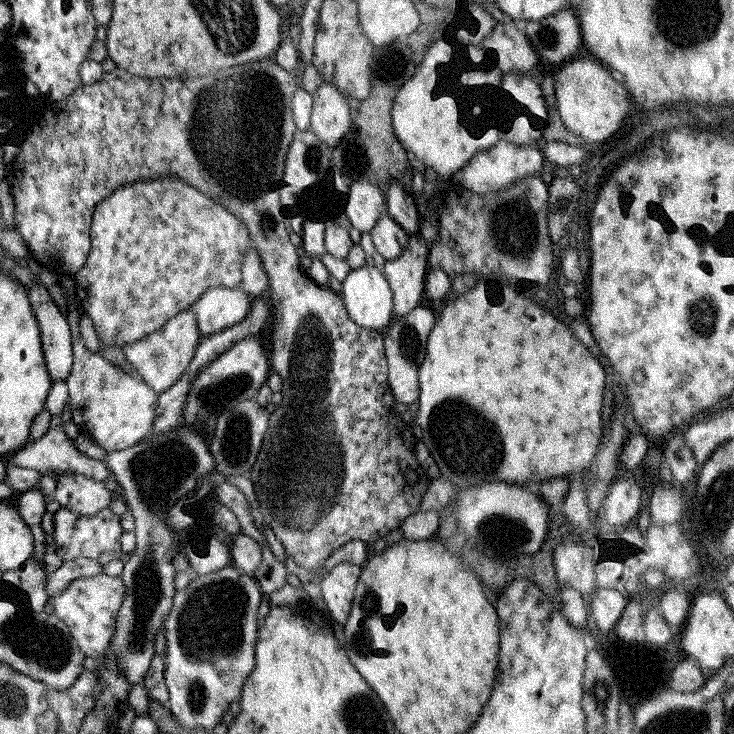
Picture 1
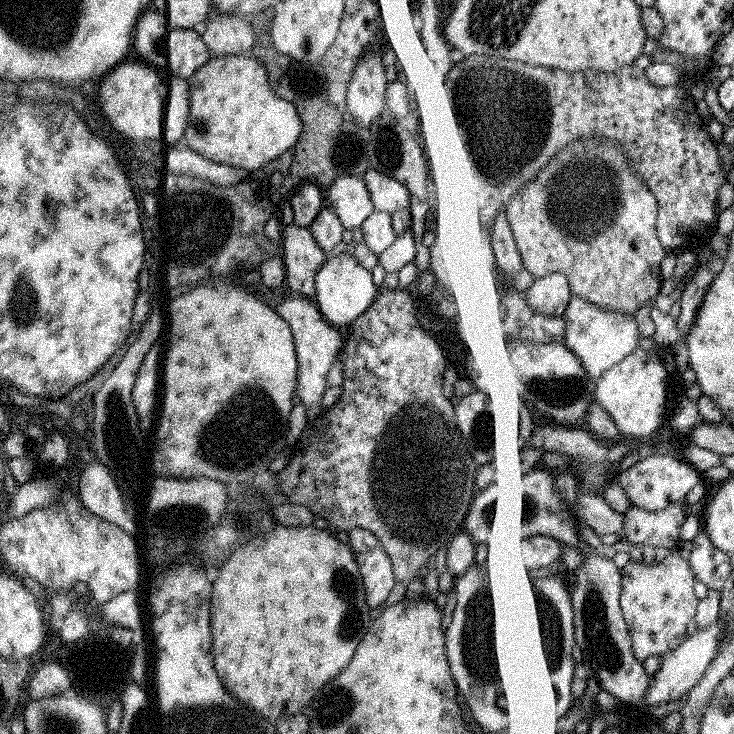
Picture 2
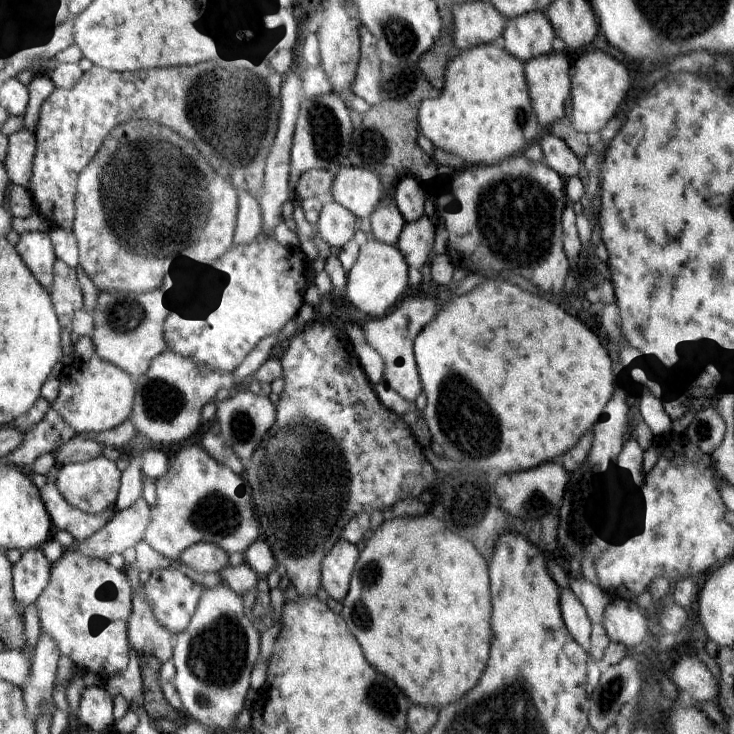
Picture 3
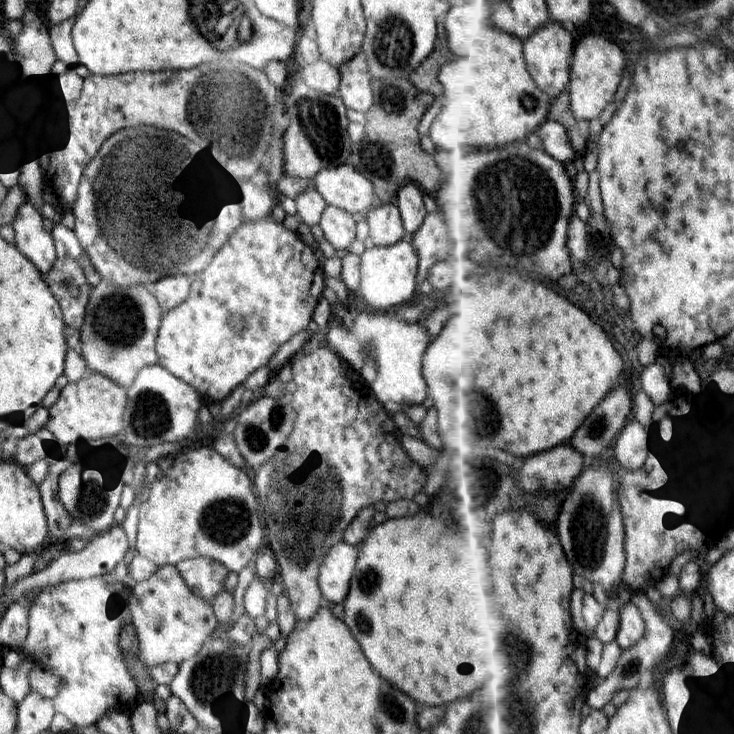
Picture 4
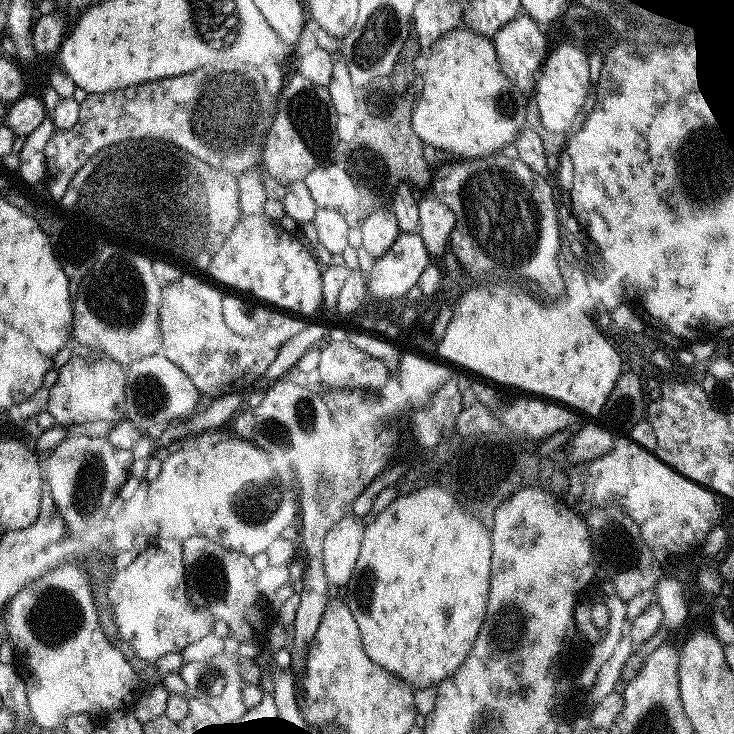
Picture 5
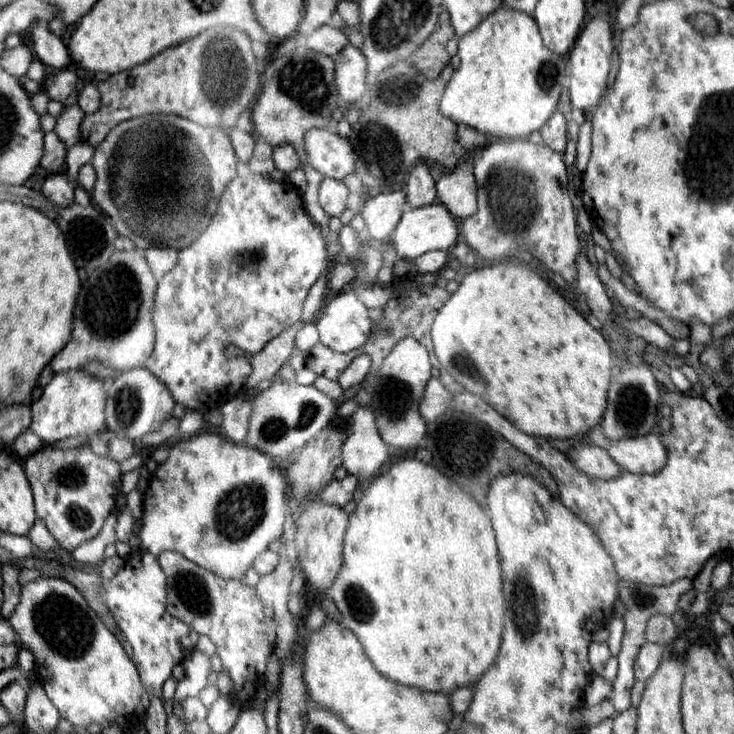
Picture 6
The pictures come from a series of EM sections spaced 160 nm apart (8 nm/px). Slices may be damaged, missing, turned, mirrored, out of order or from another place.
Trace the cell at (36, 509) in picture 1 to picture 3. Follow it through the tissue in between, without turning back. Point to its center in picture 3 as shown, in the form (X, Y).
(30, 577)

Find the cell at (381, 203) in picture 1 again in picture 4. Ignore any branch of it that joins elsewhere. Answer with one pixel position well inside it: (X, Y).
(343, 187)

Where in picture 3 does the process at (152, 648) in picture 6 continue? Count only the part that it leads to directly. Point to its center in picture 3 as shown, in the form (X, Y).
(175, 598)

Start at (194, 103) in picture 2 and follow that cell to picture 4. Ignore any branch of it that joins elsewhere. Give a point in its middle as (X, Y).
(487, 98)

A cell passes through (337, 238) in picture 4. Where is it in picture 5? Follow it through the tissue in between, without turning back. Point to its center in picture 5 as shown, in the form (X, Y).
(332, 230)

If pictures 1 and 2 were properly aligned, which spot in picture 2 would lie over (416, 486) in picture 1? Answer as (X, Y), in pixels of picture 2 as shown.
(298, 484)

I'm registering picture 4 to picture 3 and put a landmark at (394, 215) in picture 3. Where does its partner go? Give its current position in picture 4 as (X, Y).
(394, 224)

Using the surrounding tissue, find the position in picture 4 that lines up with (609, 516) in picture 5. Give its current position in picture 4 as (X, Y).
(596, 529)

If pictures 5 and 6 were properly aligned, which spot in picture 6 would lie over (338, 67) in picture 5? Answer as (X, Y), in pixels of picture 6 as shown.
(349, 48)

